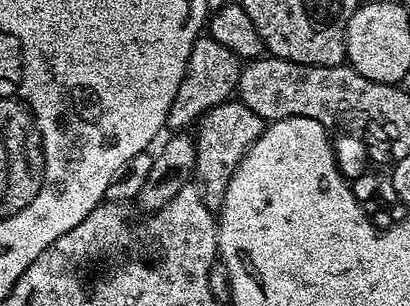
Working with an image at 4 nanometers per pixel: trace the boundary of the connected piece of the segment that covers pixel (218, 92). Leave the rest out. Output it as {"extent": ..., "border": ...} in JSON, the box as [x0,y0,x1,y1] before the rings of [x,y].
{"extent":[167,37,241,133],"border":[[[207,37],[197,39],[194,49],[190,49],[190,61],[186,65],[182,85],[178,85],[178,93],[170,105],[167,130],[172,133],[183,132],[219,103],[229,102],[237,94],[241,68],[241,59],[226,49],[226,45],[218,45],[218,41]]]}

